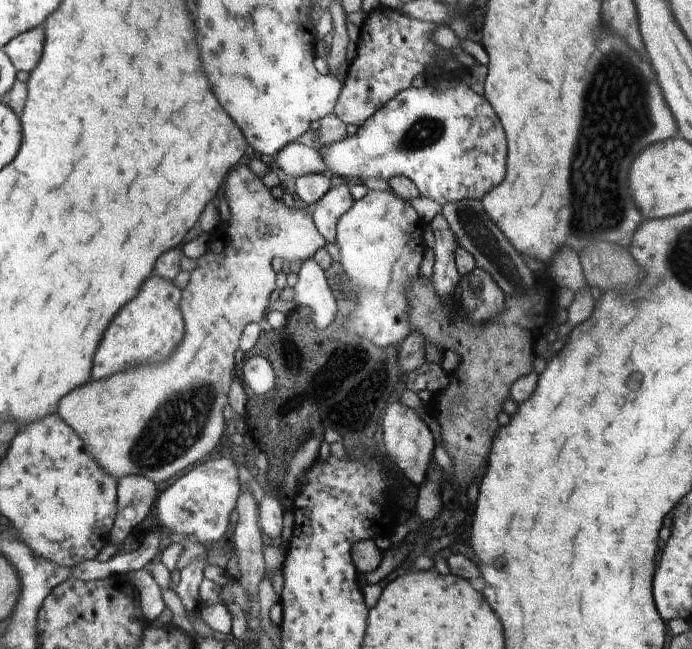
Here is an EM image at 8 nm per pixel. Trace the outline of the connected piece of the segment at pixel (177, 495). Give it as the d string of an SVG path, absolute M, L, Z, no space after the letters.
M224 457L208 460L198 464L196 468L192 467L190 472L186 472L160 493L155 501L154 514L159 528L162 530L166 528L169 534L184 532L187 535L194 535L200 543L218 542L230 533L229 516L240 493L235 463Z

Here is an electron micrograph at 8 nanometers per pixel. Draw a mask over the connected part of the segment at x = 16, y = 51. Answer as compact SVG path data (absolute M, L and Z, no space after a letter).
M43 25L23 32L7 42L1 49L10 57L17 71L32 72L32 69L40 62L42 46L44 46Z

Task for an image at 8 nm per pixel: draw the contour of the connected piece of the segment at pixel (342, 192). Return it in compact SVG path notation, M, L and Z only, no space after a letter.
M340 184L340 186L330 187L330 190L312 205L313 225L326 243L336 242L338 219L348 212L354 203L349 186Z

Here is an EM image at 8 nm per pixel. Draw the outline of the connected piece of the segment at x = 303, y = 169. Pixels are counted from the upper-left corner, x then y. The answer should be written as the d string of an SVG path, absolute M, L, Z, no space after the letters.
M298 142L288 143L281 148L276 156L276 162L286 174L294 177L307 175L310 173L328 173L327 167L319 157L317 150Z

